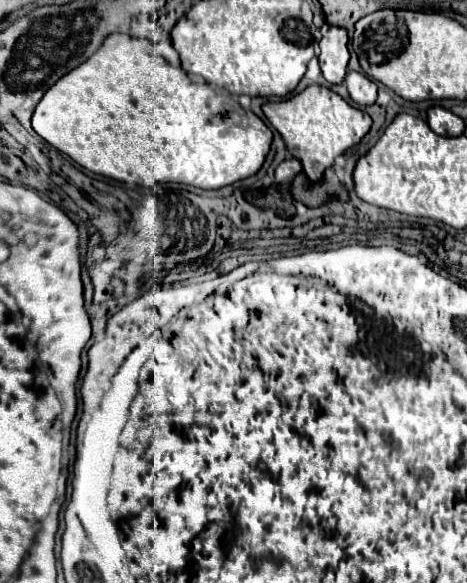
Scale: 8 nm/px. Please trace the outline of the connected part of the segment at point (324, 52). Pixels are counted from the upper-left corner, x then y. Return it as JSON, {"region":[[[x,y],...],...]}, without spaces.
{"region":[[[324,23],[322,25],[322,39],[320,39],[320,69],[328,83],[342,83],[348,65],[348,33],[342,27],[334,27]]]}

